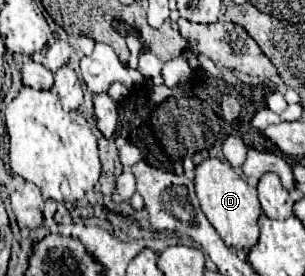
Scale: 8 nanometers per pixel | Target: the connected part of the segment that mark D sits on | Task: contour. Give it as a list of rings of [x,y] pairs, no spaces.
[[[206,158],[196,166],[196,194],[200,200],[200,208],[206,214],[208,222],[216,228],[224,244],[236,250],[250,250],[258,242],[258,218],[260,218],[260,202],[256,196],[256,188],[250,188],[246,180],[242,180],[226,160]]]

